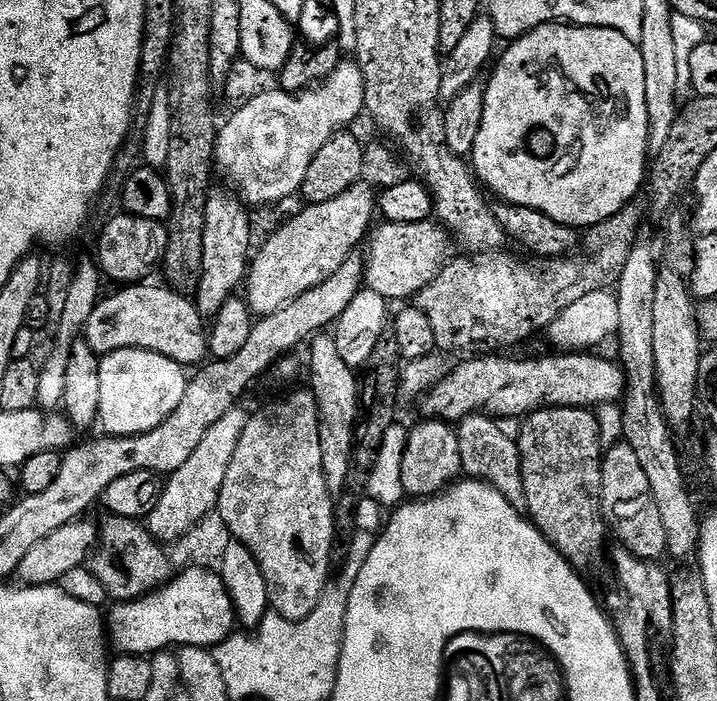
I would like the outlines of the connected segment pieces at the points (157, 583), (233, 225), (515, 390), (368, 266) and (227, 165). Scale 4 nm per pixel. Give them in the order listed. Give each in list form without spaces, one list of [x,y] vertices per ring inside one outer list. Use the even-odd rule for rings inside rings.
[[[112,518],[109,521],[102,528],[102,543],[95,549],[90,560],[108,597],[116,602],[137,600],[139,596],[147,596],[157,588],[164,587],[174,575],[172,560],[160,549],[163,547],[152,539],[147,527],[134,520]]]
[[[214,191],[207,197],[207,204],[204,212],[204,233],[202,234],[202,256],[201,274],[194,289],[194,303],[199,310],[201,317],[214,318],[222,306],[233,299],[236,287],[245,283],[250,267],[250,251],[248,247],[252,244],[252,224],[248,221],[247,207],[241,206],[235,195],[227,196],[224,192]]]
[[[576,350],[571,354],[556,354],[556,357],[552,356],[542,360],[472,360],[469,364],[460,364],[453,372],[451,369],[444,377],[431,385],[430,391],[423,397],[423,400],[425,399],[423,415],[428,418],[435,418],[445,422],[459,422],[466,419],[467,416],[474,416],[477,414],[491,416],[493,418],[501,418],[500,416],[517,416],[517,418],[523,418],[535,412],[538,408],[587,408],[589,410],[596,410],[596,407],[598,407],[599,404],[612,404],[615,400],[617,403],[626,391],[624,370],[615,359],[603,360],[602,357],[594,355],[598,354],[589,354],[584,350]]]
[[[380,222],[371,229],[366,240],[366,248],[367,244],[368,256],[363,257],[364,283],[367,288],[374,290],[374,294],[382,294],[382,298],[389,302],[395,302],[395,300],[408,302],[411,301],[408,300],[411,296],[412,299],[419,297],[421,290],[444,269],[445,264],[450,259],[450,253],[448,253],[450,237],[443,227],[434,222],[425,222],[423,224],[389,224]]]
[[[341,59],[339,64],[327,77],[313,87],[304,91],[288,93],[277,91],[259,95],[250,99],[241,108],[235,109],[228,121],[219,125],[217,134],[215,167],[233,184],[235,195],[245,205],[276,204],[287,196],[296,196],[302,182],[306,178],[306,170],[310,170],[310,162],[314,162],[314,154],[326,146],[326,142],[334,130],[344,130],[352,123],[352,76],[354,80],[354,64],[351,59]]]

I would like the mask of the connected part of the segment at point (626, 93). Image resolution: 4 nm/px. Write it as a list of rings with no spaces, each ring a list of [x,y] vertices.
[[[544,24],[533,32],[527,32],[507,45],[504,57],[496,64],[492,77],[486,80],[484,109],[478,138],[470,157],[470,167],[485,189],[497,192],[505,205],[533,208],[548,215],[555,223],[568,225],[571,229],[587,230],[601,224],[629,207],[646,184],[646,169],[650,164],[648,150],[648,115],[646,114],[646,66],[642,62],[637,41],[605,28],[582,28],[570,24]]]

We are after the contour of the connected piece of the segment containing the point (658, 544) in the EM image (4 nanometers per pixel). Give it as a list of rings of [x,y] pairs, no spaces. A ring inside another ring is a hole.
[[[617,442],[612,449],[603,453],[600,461],[600,473],[602,482],[600,484],[600,515],[607,531],[616,535],[616,540],[625,552],[632,552],[640,560],[649,562],[659,561],[668,551],[666,542],[666,526],[662,526],[662,518],[656,509],[656,503],[650,490],[650,482],[646,479],[646,470],[638,463],[638,454],[630,450],[630,446],[623,442]]]

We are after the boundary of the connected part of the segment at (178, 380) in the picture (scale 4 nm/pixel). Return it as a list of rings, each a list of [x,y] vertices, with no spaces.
[[[127,348],[111,352],[99,361],[98,390],[100,408],[98,424],[110,436],[137,436],[154,430],[178,406],[188,380],[185,369],[157,352]]]

